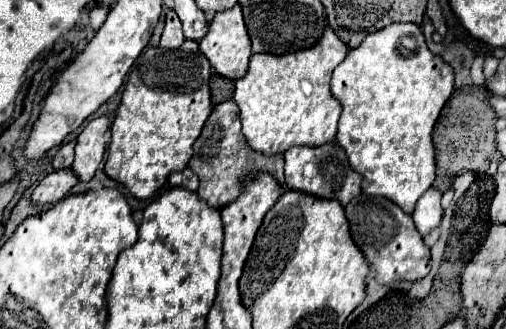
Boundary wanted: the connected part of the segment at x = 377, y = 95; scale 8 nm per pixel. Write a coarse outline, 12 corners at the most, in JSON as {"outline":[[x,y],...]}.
{"outline":[[419,25],[369,33],[333,71],[361,191],[413,213],[453,67]]}

